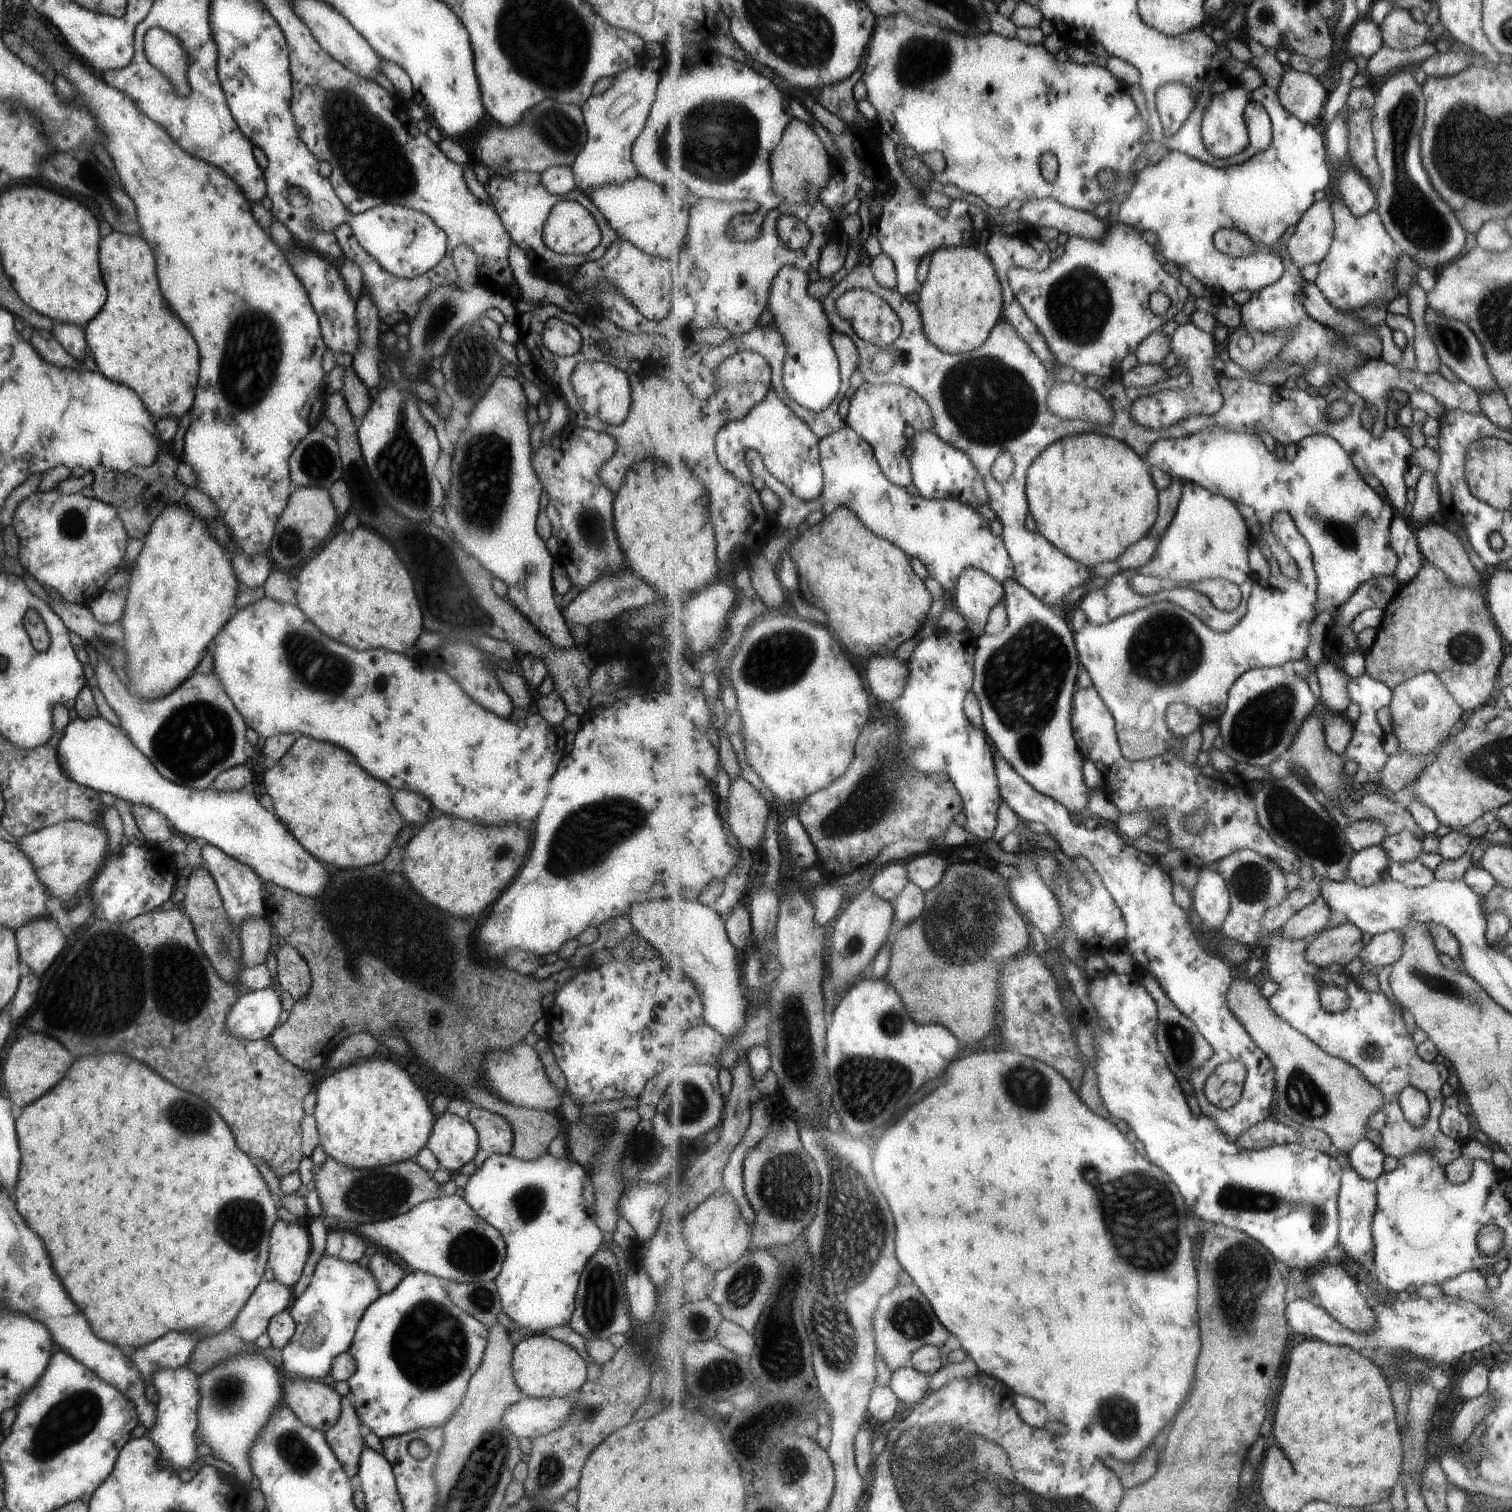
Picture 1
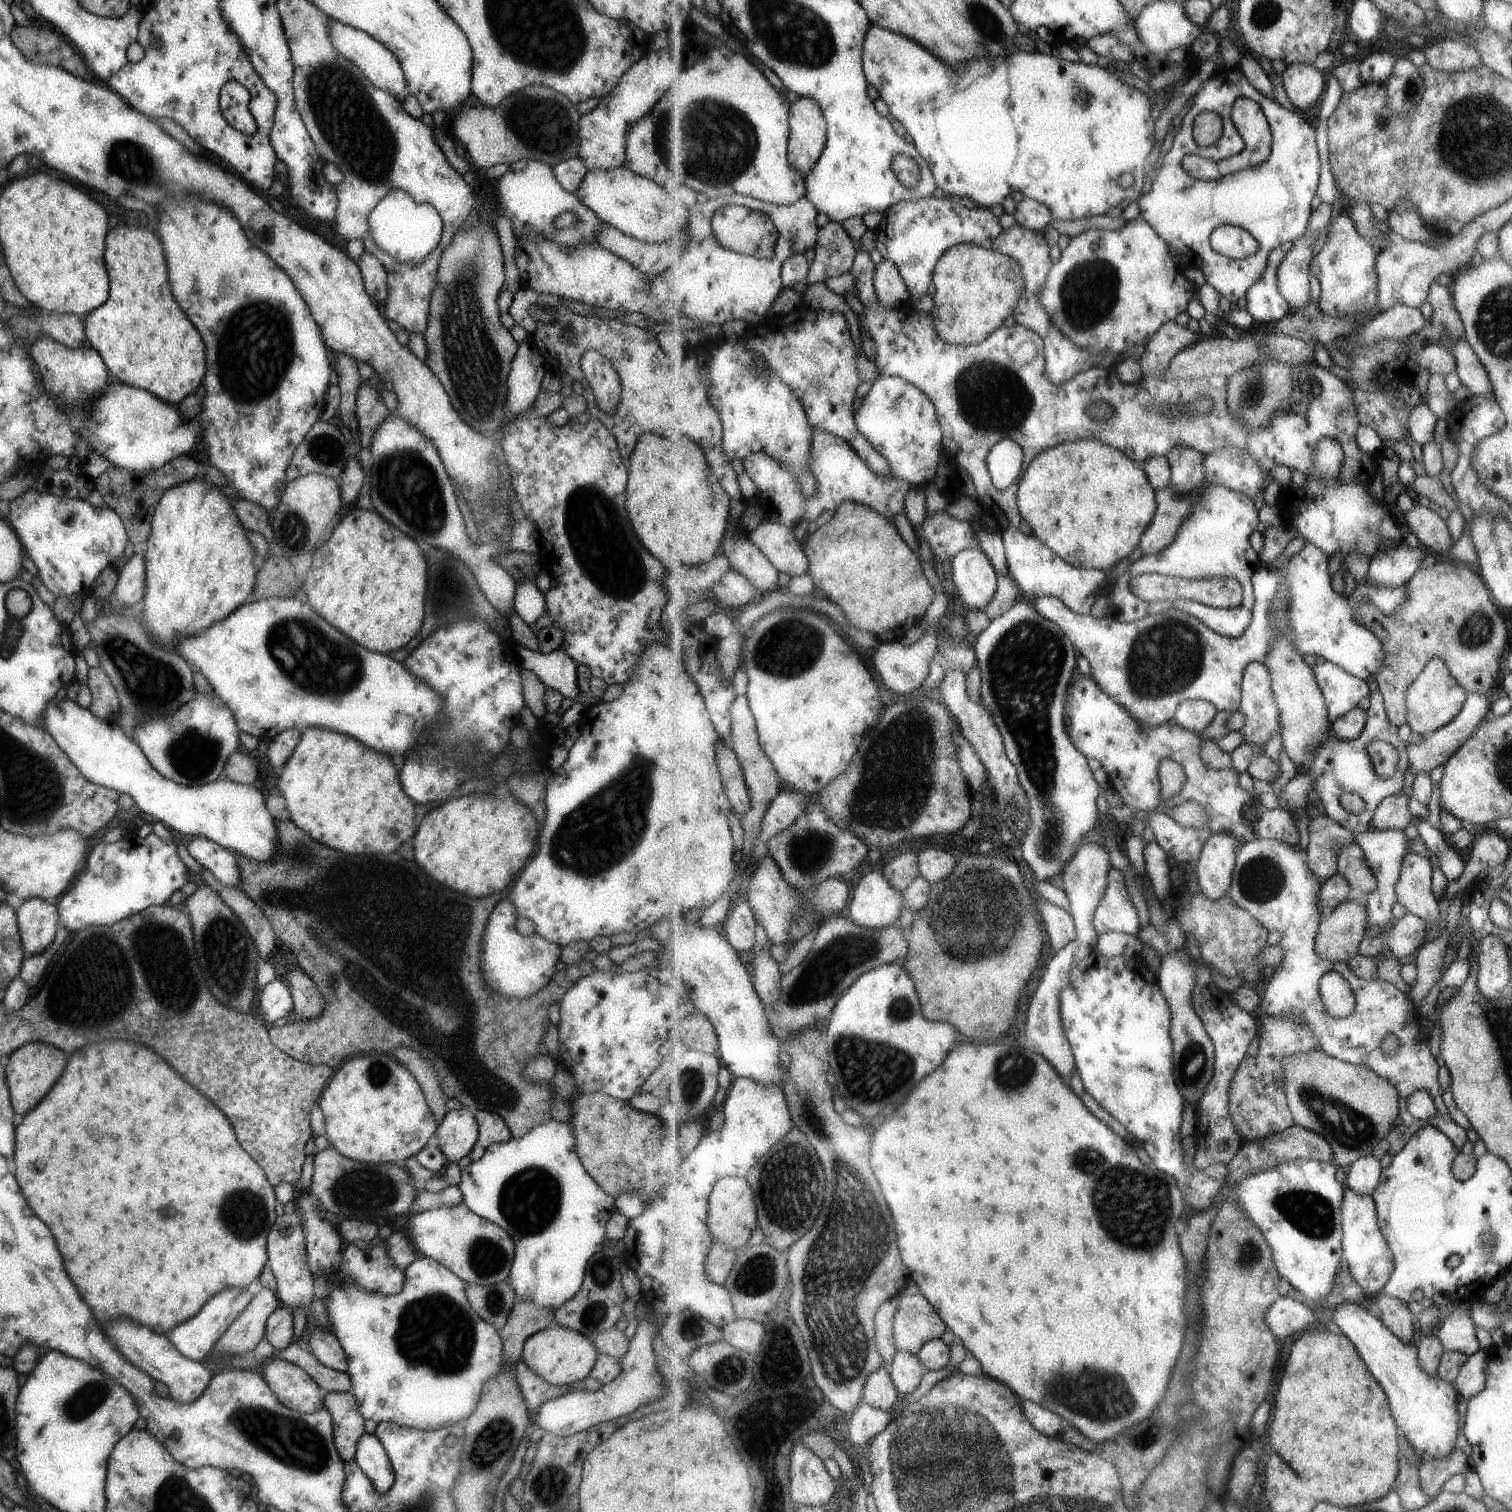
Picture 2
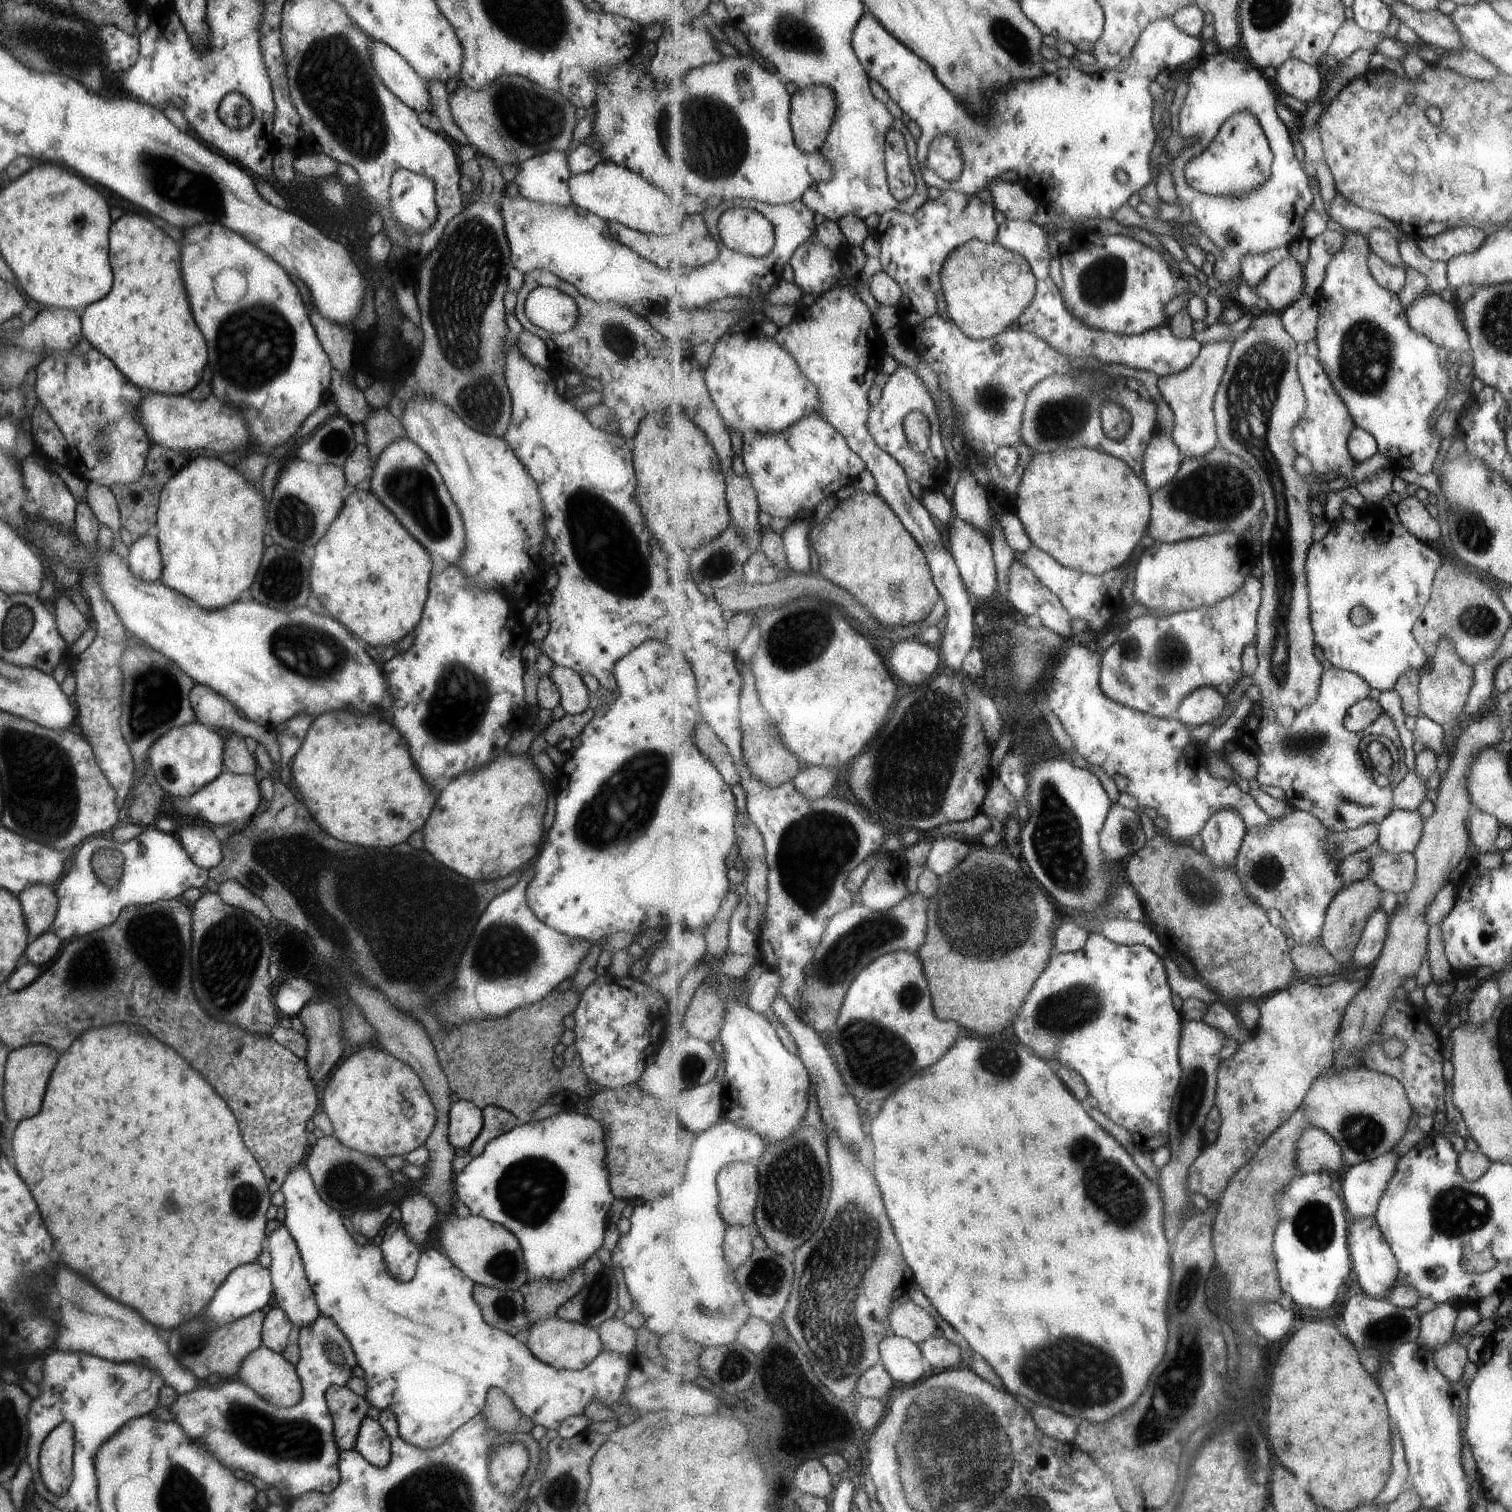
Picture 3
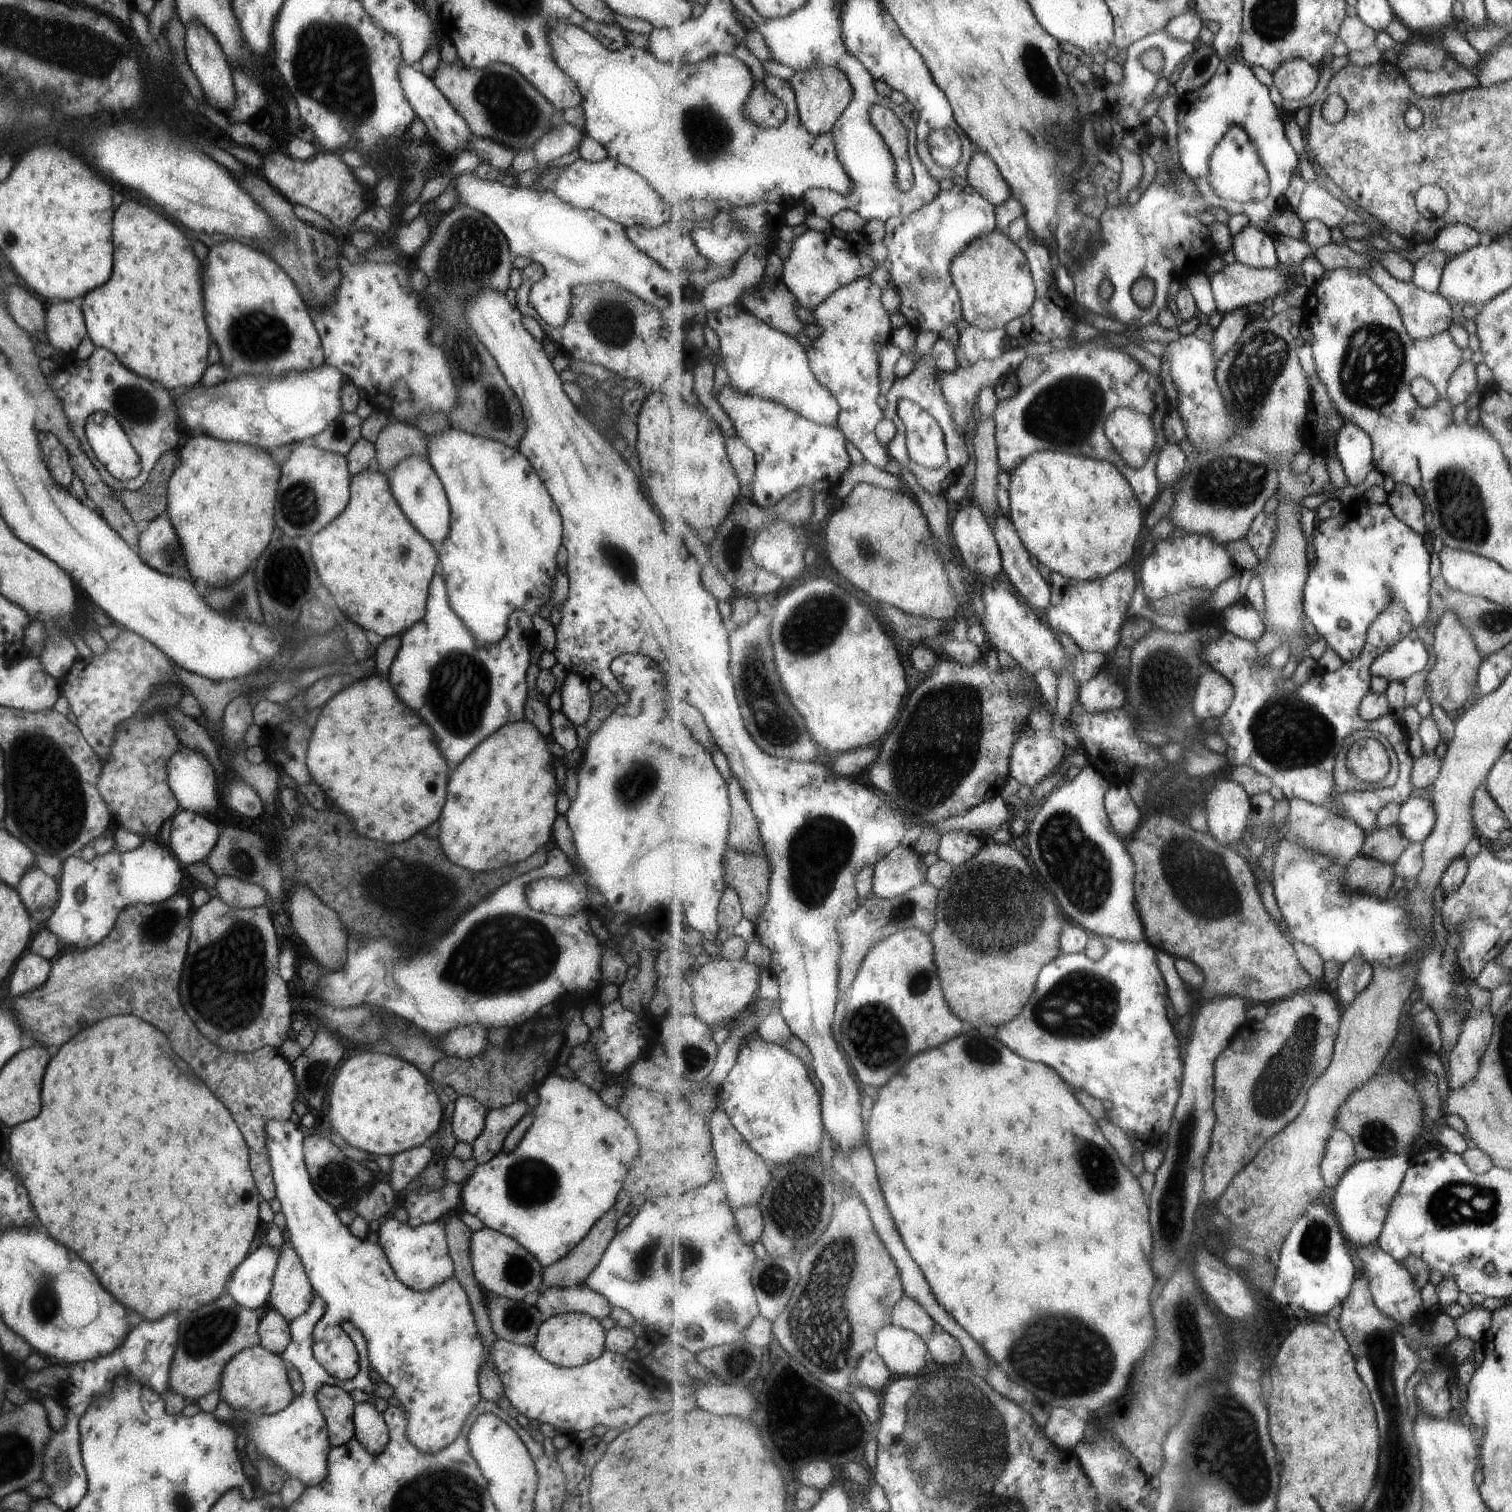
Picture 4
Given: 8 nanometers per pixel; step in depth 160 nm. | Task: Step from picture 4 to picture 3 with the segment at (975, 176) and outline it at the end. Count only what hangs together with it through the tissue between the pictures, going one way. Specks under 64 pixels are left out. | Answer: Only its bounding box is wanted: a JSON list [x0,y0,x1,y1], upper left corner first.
[986,179,1037,221]

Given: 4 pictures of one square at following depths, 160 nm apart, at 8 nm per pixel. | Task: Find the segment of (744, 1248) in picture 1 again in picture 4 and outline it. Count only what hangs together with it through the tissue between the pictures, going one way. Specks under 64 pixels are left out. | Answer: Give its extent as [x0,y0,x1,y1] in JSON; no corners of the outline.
[708,1107,773,1208]

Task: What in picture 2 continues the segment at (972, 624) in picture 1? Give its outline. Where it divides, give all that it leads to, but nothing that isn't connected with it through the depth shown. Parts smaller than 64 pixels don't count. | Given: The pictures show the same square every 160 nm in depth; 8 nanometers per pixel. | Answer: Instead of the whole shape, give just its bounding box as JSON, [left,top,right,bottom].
[952,548,998,611]

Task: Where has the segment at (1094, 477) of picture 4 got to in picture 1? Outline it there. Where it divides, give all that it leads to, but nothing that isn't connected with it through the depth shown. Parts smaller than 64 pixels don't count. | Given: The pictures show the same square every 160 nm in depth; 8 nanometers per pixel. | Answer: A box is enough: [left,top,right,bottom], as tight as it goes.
[1026,433,1160,569]

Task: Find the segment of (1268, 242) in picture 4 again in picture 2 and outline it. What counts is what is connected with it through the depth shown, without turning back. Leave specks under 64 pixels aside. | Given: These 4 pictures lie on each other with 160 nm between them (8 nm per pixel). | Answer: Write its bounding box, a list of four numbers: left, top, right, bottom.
[1246,246,1293,326]

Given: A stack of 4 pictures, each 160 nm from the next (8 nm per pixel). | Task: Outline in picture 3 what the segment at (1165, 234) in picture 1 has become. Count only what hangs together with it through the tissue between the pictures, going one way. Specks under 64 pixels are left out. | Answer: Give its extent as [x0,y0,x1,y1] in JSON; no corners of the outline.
[1165,49,1313,286]

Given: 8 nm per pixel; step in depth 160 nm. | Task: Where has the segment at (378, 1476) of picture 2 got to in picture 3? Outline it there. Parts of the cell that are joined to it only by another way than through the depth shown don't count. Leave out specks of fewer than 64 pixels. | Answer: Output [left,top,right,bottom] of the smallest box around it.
[354,1415,389,1467]

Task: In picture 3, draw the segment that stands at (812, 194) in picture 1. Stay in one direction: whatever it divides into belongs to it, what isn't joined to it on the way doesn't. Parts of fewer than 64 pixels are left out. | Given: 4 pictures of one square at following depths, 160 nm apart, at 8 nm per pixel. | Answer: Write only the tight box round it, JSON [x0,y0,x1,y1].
[791,85,838,152]

